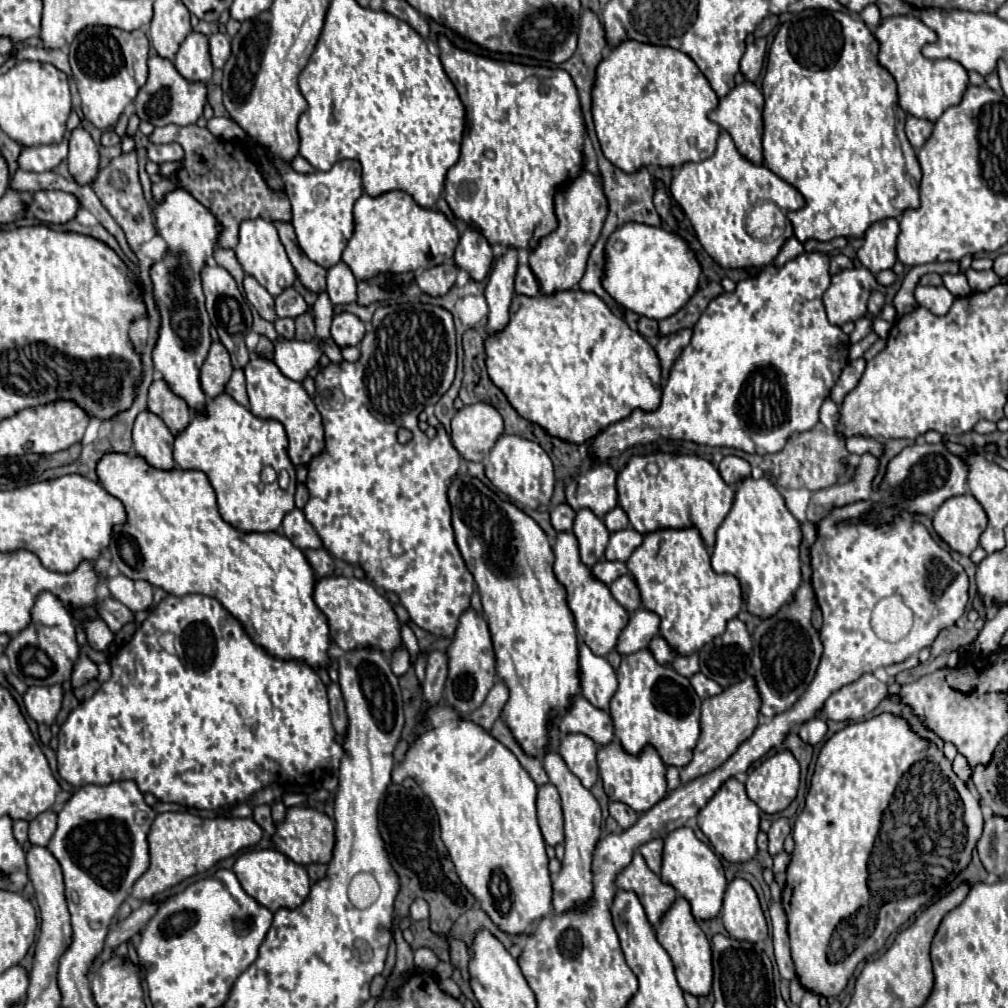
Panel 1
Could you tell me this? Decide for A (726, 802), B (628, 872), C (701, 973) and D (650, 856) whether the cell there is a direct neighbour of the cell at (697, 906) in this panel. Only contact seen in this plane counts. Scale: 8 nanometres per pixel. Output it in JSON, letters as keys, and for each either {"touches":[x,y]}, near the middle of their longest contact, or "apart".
{"A":{"touches":[715,851]},"B":{"touches":[668,885]},"C":{"touches":[689,907]},"D":{"touches":[662,856]}}

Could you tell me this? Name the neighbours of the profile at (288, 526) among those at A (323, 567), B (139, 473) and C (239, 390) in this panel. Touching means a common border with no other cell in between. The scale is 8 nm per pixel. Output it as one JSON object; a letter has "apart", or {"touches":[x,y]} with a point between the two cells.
{"A":{"touches":[312,549]},"B":{"touches":[292,542]},"C":"apart"}

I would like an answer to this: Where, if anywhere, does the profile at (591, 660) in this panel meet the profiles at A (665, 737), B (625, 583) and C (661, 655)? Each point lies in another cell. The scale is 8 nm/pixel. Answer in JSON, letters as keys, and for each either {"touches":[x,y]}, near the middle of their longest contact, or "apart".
{"A":{"touches":[615,691]},"B":"apart","C":"apart"}

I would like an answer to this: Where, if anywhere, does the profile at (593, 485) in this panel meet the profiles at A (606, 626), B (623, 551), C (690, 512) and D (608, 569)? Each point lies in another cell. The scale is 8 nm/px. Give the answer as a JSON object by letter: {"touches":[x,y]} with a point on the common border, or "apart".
{"A":{"touches":[571,507]},"B":"apart","C":{"touches":[616,487]},"D":"apart"}

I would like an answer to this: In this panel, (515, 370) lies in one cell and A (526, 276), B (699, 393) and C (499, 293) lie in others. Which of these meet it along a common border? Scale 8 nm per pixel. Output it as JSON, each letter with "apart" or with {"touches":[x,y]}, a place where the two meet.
{"A":{"touches":[528,296]},"B":{"touches":[632,412]},"C":{"touches":[508,320]}}

